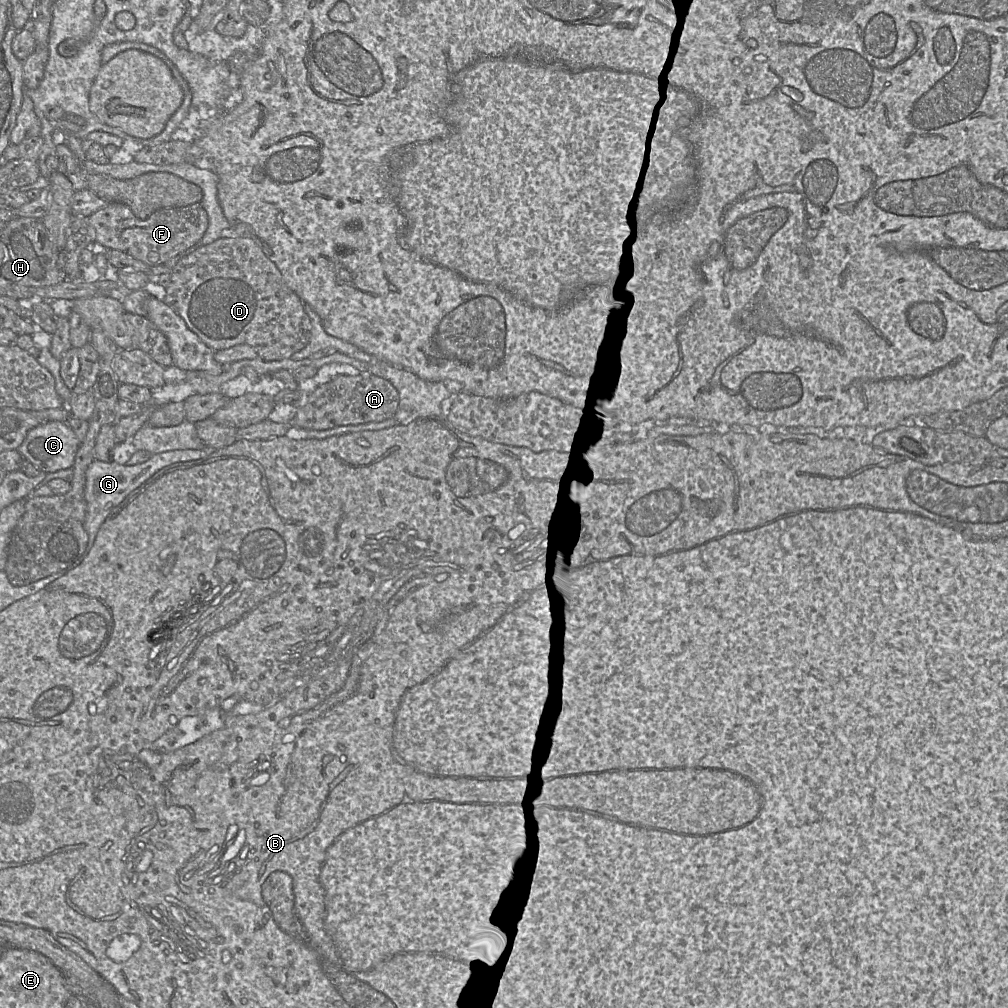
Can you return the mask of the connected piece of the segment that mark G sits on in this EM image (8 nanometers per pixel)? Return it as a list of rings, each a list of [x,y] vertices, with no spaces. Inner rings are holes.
[[[212,448],[167,451],[152,455],[146,462],[133,466],[120,465],[113,461],[102,462],[94,460],[86,471],[85,500],[87,503],[87,515],[84,528],[88,534],[88,542],[84,551],[84,558],[92,548],[101,524],[133,491],[163,468],[175,465],[176,463],[205,459],[215,451]]]

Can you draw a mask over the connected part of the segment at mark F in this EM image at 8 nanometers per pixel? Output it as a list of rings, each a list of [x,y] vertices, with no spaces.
[[[108,203],[88,217],[95,231],[95,242],[107,249],[120,250],[149,267],[169,259],[195,245],[208,228],[208,215],[200,203],[181,208],[162,208],[147,219],[137,218],[123,203]]]

